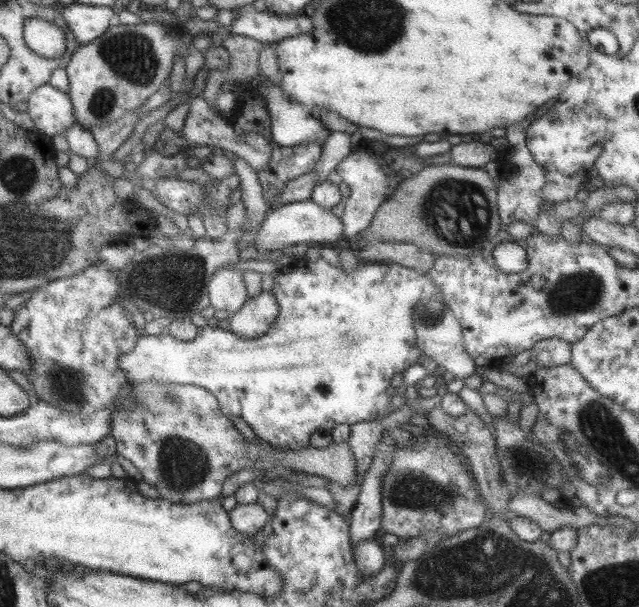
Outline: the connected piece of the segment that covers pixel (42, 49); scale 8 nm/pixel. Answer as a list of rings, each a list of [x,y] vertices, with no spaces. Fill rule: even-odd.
[[[46,19],[28,20],[26,43],[34,54],[44,58],[60,58],[67,49],[66,35],[62,28]]]

